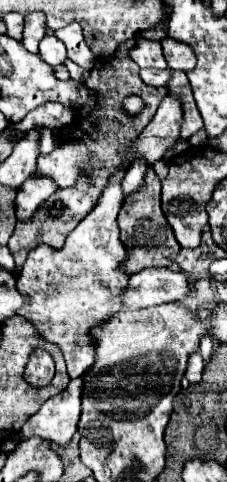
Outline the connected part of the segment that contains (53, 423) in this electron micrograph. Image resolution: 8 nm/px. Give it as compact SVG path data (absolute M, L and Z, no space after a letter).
M84 378L70 380L68 388L60 392L58 396L52 396L20 430L20 438L32 438L40 436L44 440L56 442L60 446L68 444L78 430L78 420L82 412L82 388Z

